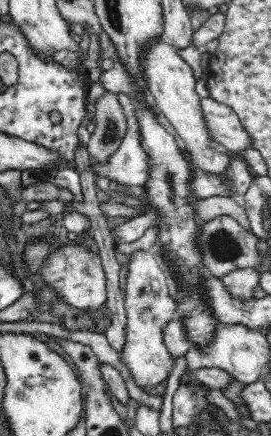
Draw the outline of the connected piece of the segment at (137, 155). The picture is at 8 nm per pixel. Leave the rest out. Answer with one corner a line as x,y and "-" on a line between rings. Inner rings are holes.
116,94
124,115
128,117
128,130
120,147
110,156
107,164
100,164
97,172
106,175
111,184
145,185
149,180
151,159
141,142
137,108
126,94

